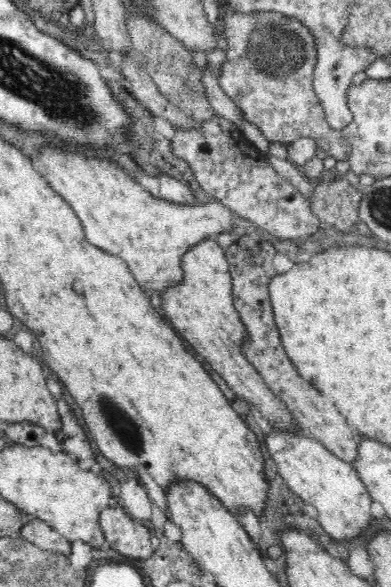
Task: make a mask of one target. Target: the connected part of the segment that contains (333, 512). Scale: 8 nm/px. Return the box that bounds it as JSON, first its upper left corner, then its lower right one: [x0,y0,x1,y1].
[265,429,373,541]

